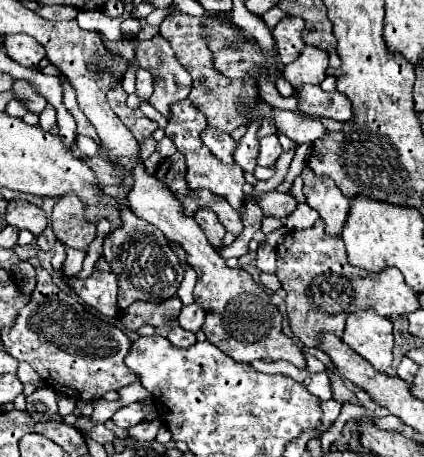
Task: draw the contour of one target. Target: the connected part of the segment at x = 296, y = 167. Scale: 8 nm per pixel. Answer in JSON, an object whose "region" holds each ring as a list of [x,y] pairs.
{"region":[[[300,145],[300,147],[296,149],[294,159],[292,159],[292,163],[290,163],[290,169],[288,169],[288,173],[286,173],[284,181],[276,187],[276,191],[280,191],[280,193],[288,193],[288,191],[290,191],[290,187],[292,187],[294,179],[302,173],[302,169],[304,169],[304,165],[306,165],[308,153],[310,153],[310,145]]]}

